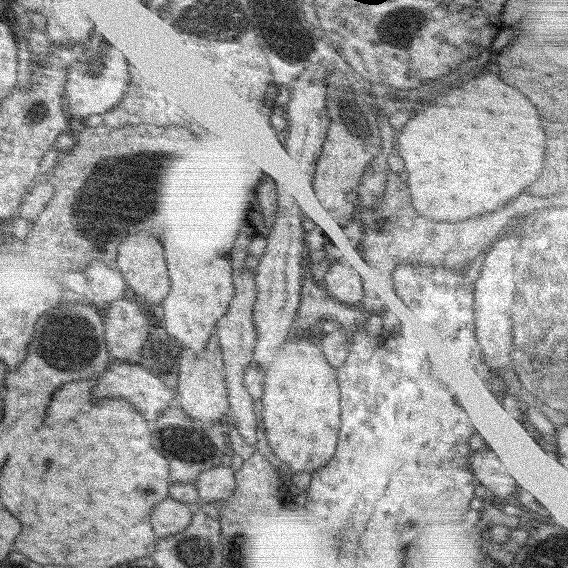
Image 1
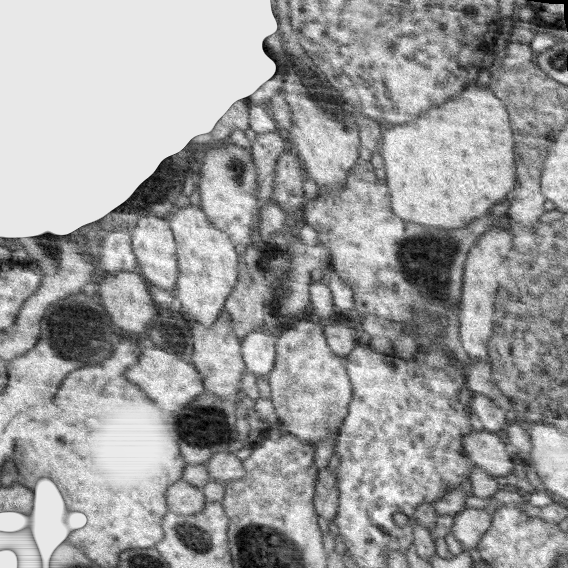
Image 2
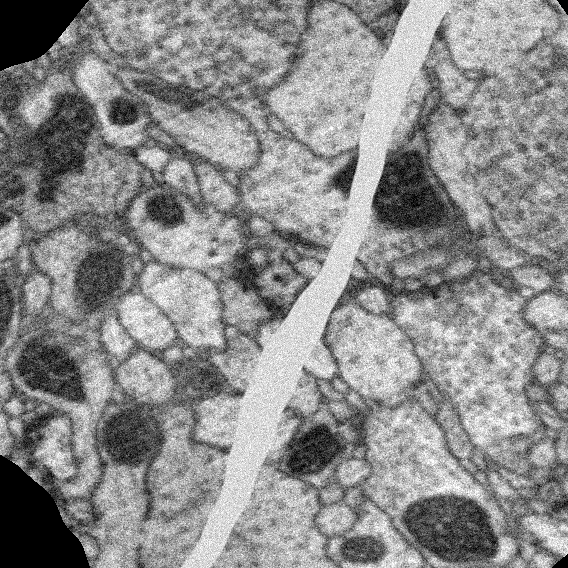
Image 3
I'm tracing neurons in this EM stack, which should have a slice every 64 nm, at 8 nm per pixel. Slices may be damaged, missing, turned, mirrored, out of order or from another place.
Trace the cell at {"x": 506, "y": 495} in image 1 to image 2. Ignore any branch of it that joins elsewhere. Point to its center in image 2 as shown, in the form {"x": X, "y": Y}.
{"x": 489, "y": 454}

